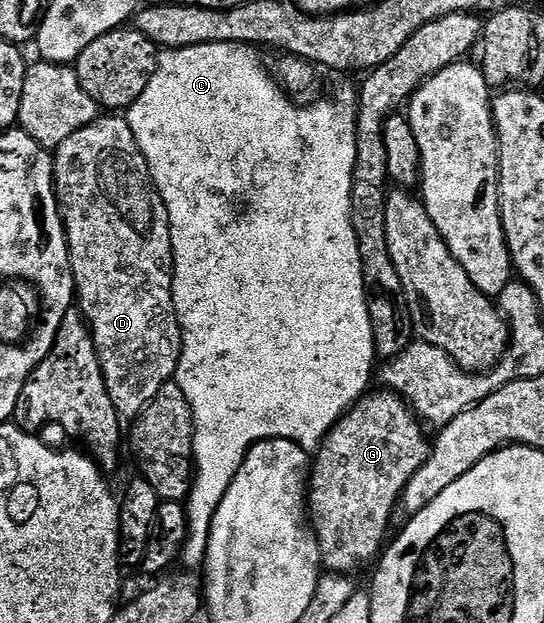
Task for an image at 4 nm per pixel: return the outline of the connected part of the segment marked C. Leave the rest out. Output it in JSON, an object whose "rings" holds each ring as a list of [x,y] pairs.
{"rings":[[[212,42],[211,44],[199,44],[198,46],[179,48],[178,50],[162,49],[157,60],[155,76],[151,76],[151,84],[147,84],[147,88],[143,88],[143,96],[139,96],[139,100],[135,100],[135,104],[131,104],[127,111],[129,127],[131,128],[131,132],[135,132],[135,140],[147,160],[149,171],[153,177],[154,184],[157,185],[159,196],[163,196],[163,204],[167,204],[167,216],[171,224],[173,303],[175,304],[177,319],[181,325],[181,359],[177,365],[175,380],[179,384],[179,388],[183,388],[183,396],[187,396],[187,400],[193,409],[193,460],[195,463],[193,491],[190,492],[187,499],[189,539],[185,545],[184,552],[180,556],[180,561],[182,563],[186,562],[189,566],[197,567],[200,567],[205,561],[205,553],[209,547],[209,529],[213,523],[215,512],[219,508],[223,496],[227,496],[227,488],[231,488],[231,480],[235,480],[235,472],[239,472],[239,468],[243,464],[247,452],[257,442],[263,442],[268,438],[286,438],[295,444],[299,444],[307,451],[316,451],[321,443],[325,441],[326,436],[332,432],[333,426],[361,401],[363,395],[370,389],[369,377],[372,374],[374,377],[375,374],[375,366],[373,370],[375,351],[373,349],[373,325],[371,324],[371,316],[369,315],[369,296],[365,292],[361,253],[359,252],[359,244],[357,243],[355,228],[351,220],[351,180],[355,172],[355,158],[357,156],[357,103],[351,97],[350,99],[337,98],[333,103],[317,100],[312,104],[298,104],[285,93],[284,89],[279,85],[278,79],[270,71],[270,75],[265,71],[265,66],[261,63],[261,58],[257,54],[260,53],[254,47],[240,46],[238,42]]]}

